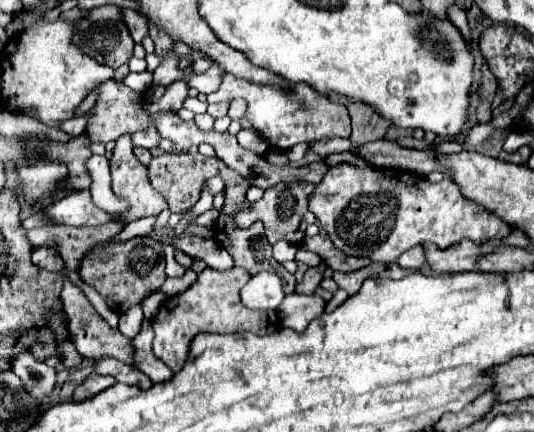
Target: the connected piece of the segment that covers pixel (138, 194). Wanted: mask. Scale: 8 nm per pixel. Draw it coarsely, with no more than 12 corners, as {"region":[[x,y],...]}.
{"region":[[131,136],[115,140],[111,188],[129,202],[131,222],[165,210],[165,200],[133,156]]}

